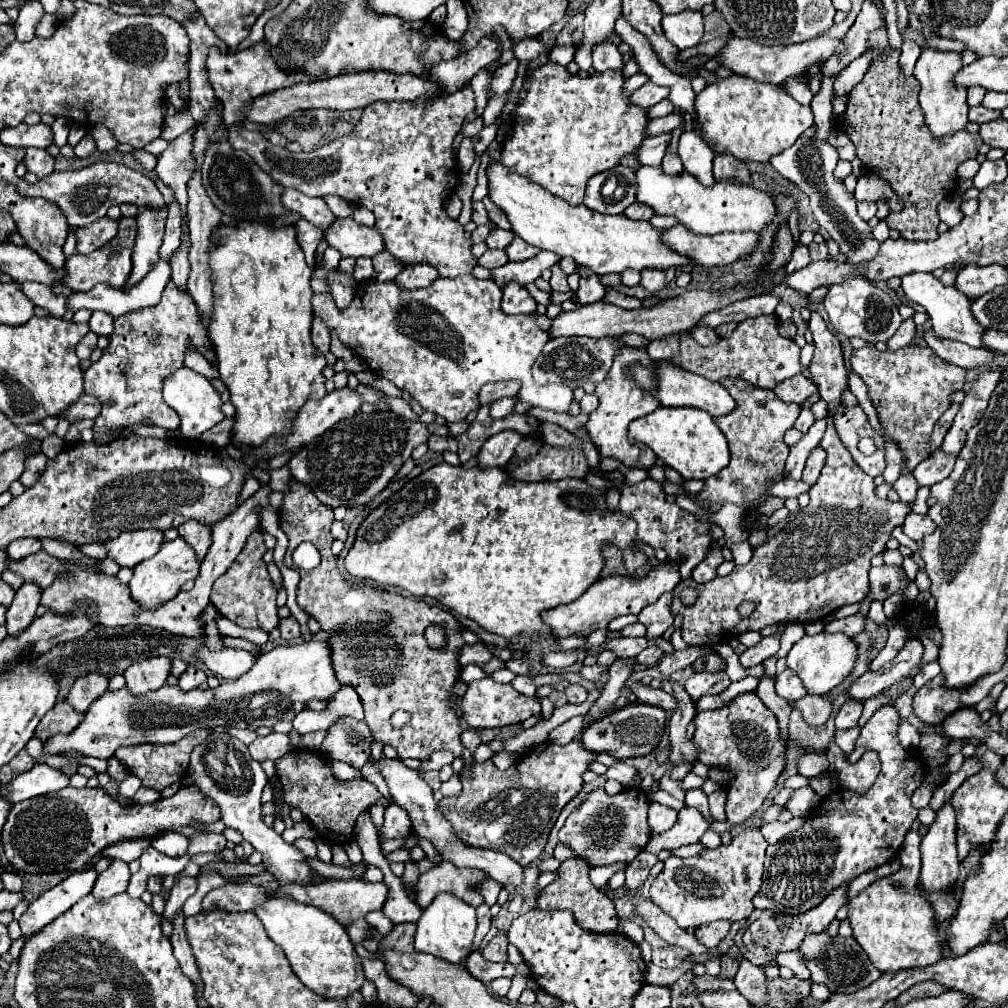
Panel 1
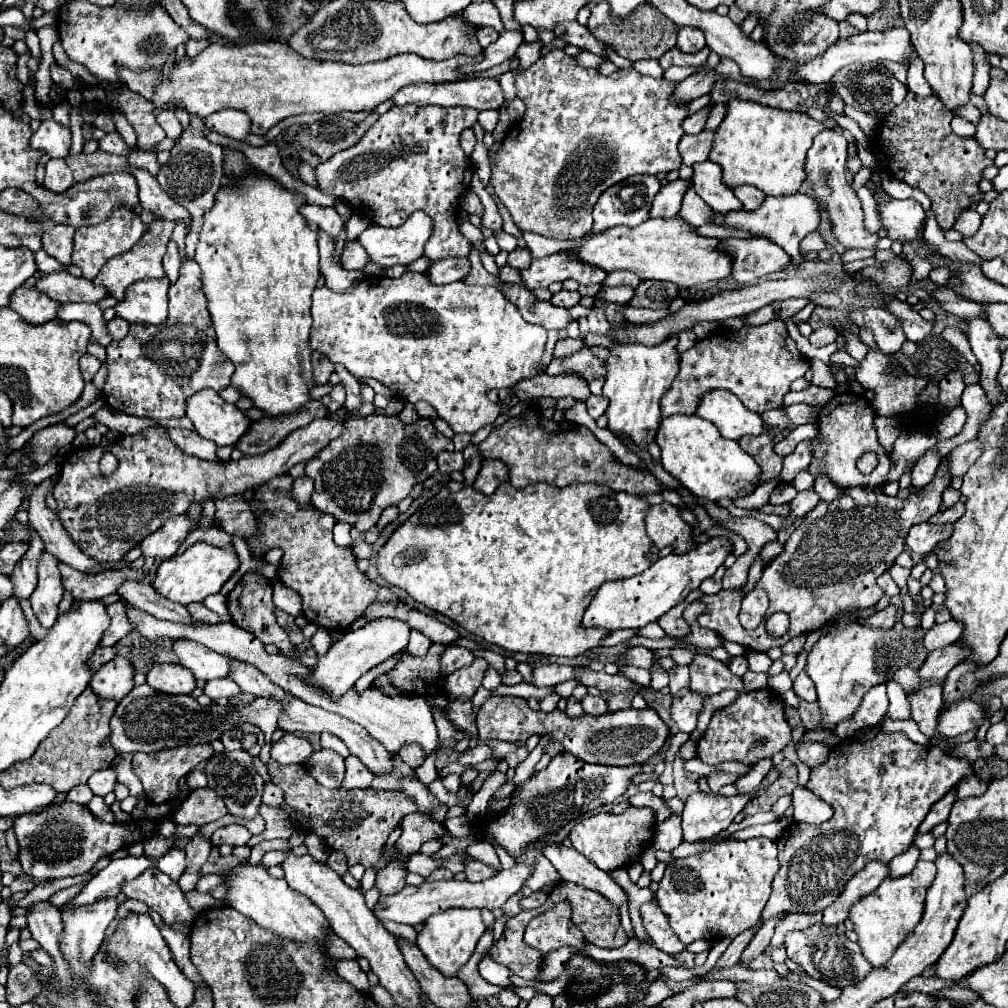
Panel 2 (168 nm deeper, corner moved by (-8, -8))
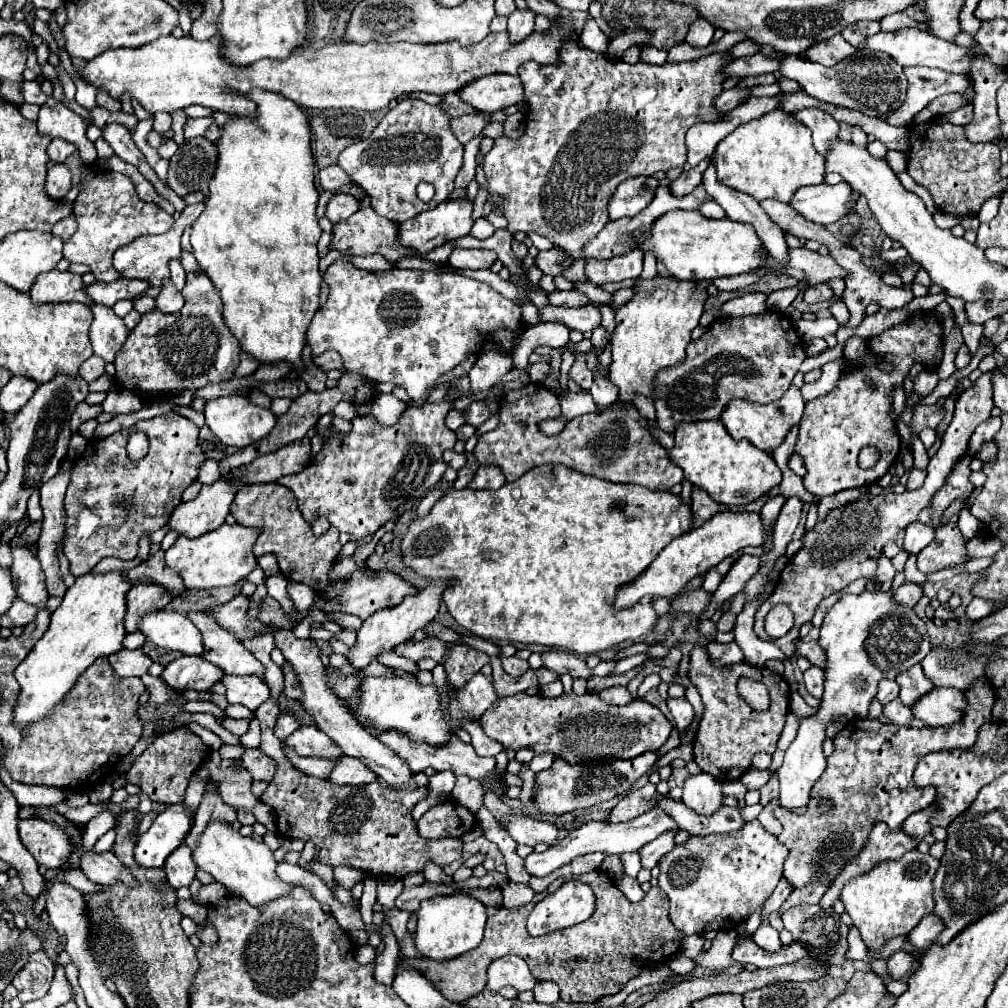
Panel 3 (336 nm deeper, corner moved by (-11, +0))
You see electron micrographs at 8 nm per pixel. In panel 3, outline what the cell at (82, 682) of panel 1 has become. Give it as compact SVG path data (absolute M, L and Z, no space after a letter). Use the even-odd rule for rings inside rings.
M125 648L121 652L111 654L109 662L121 678L143 676L147 668L153 664L153 660L143 650L125 650Z

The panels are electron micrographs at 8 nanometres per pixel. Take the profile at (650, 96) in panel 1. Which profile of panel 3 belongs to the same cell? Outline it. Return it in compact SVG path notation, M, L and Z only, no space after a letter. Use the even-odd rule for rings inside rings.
M755 54L749 58L737 58L731 64L725 66L725 76L759 76L765 72L777 72L781 66L781 60L775 56L763 56L763 54Z

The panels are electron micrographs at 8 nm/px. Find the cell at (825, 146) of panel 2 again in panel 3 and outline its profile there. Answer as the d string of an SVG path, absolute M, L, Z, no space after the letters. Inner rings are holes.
M819 108L797 110L797 112L793 112L793 116L813 132L815 148L821 154L827 154L827 148L829 148L827 140L831 140L839 134L839 122L831 114L819 110Z

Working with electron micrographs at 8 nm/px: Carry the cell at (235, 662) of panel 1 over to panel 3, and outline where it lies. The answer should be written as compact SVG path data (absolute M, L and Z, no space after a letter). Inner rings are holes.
M155 610L139 618L137 630L159 648L189 656L201 656L203 652L203 636L199 636L199 630L185 614Z

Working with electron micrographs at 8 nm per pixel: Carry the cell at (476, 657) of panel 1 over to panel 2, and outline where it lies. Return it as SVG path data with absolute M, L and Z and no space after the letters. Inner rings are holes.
M448 646L442 656L442 670L446 674L452 674L454 670L460 670L464 666L470 666L476 660L474 652L462 646Z

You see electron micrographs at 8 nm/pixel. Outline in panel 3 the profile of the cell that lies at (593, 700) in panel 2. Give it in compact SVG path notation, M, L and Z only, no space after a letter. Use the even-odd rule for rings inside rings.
M611 686L603 692L599 692L599 696L607 702L607 704L613 704L613 706L625 706L633 700L631 692L625 688L625 686Z

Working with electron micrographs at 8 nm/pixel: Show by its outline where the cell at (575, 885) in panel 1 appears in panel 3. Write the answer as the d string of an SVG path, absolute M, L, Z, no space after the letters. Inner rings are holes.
M587 872L575 876L575 880L587 884L597 898L595 914L577 926L567 930L555 930L551 934L533 938L525 930L525 922L533 906L545 896L535 894L533 900L517 910L499 908L493 916L487 918L485 938L479 948L457 956L455 960L427 960L427 958L405 958L401 960L403 968L411 968L427 976L439 992L455 1002L463 1004L465 1000L477 996L487 982L487 968L493 960L503 958L507 954L519 954L535 980L551 980L561 988L561 998L569 998L569 1002L595 1002L601 996L617 994L625 988L625 984L639 976L647 962L669 962L681 948L685 938L671 920L669 920L669 900L663 890L653 886L641 902L629 902L623 892L613 884L613 878L607 872ZM603 878L603 880L601 880ZM567 988L567 990L565 990Z

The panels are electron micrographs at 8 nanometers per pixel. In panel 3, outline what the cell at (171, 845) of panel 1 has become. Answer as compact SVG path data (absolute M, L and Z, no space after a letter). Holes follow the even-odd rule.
M181 844L167 860L165 860L165 872L169 884L179 890L181 886L189 886L195 878L195 862L191 860L191 848L187 844Z

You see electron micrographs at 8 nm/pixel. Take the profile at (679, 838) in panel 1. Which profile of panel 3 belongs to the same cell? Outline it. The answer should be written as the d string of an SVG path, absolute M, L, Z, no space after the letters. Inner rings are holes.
M701 772L689 776L683 784L683 802L703 816L711 816L717 808L721 808L721 800L721 784L711 774Z

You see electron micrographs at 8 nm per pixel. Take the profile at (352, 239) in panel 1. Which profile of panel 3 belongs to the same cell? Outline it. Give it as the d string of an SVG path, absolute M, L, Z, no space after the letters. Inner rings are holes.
M469 198L447 200L447 202L439 204L437 208L429 210L429 212L421 212L419 216L403 222L401 230L399 230L399 242L417 252L429 252L431 248L437 248L439 244L467 236L471 232L471 226L475 224L471 214L473 214L473 202Z

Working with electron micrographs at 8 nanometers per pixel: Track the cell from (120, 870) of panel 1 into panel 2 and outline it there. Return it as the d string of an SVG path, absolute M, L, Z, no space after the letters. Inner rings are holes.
M118 894L112 898L104 898L98 900L96 904L90 906L76 906L76 908L68 908L62 906L62 922L64 922L64 936L62 936L62 952L70 964L70 968L76 974L84 974L88 970L88 964L92 962L92 956L98 952L98 946L104 938L104 932L108 928L108 924L116 918L118 914L118 906L122 902L126 902L128 896L126 894Z

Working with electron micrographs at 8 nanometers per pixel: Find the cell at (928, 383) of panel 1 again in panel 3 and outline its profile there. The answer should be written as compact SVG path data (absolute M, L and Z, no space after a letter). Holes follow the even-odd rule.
M837 300L831 305L829 310L831 310L833 318L835 318L839 324L845 324L845 322L849 320L849 310L847 310L845 302Z

